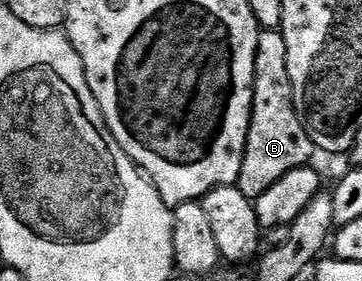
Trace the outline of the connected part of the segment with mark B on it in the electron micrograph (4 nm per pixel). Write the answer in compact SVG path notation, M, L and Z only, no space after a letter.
M261 29L256 49L256 63L254 64L254 84L252 85L252 119L248 129L248 139L244 149L244 163L238 183L242 196L257 199L286 172L294 172L300 166L309 165L313 160L314 147L310 136L306 136L306 128L302 128L302 120L298 120L298 112L294 108L292 89L290 88L290 72L286 72L286 40L279 30Z

